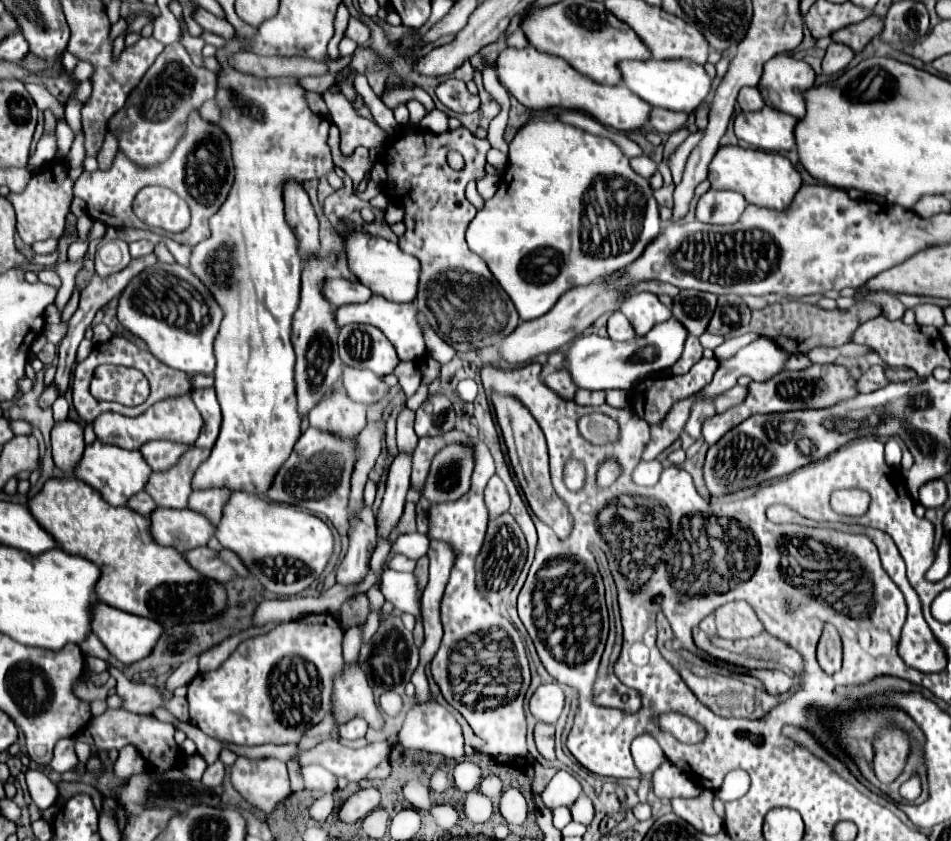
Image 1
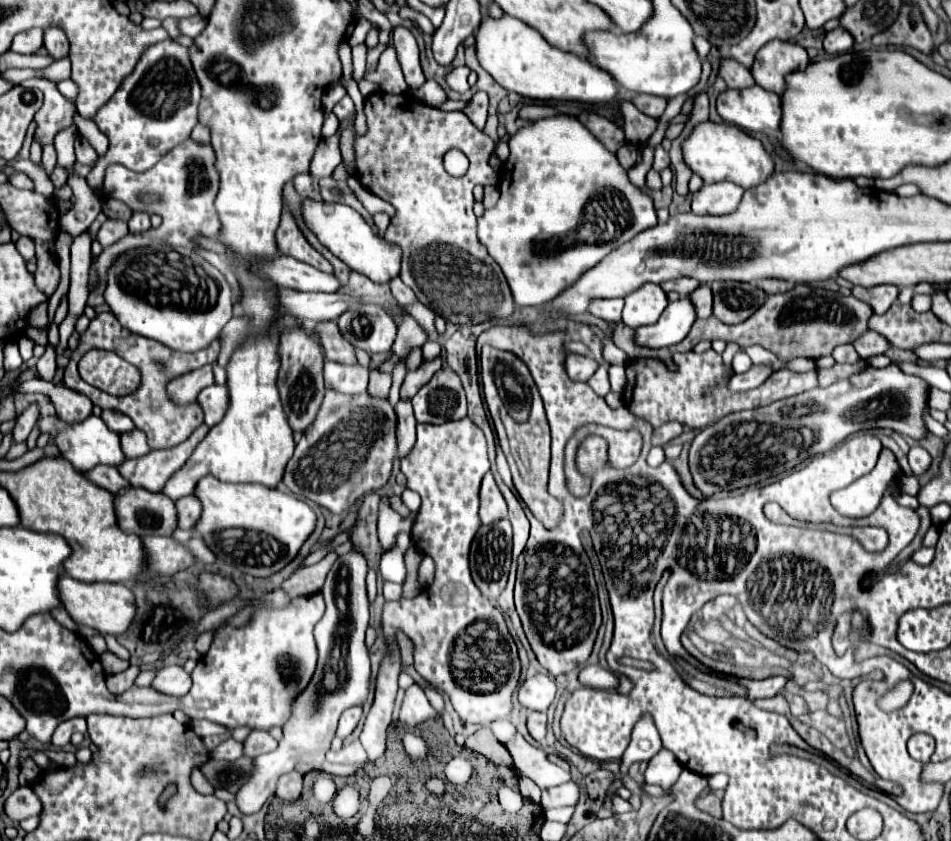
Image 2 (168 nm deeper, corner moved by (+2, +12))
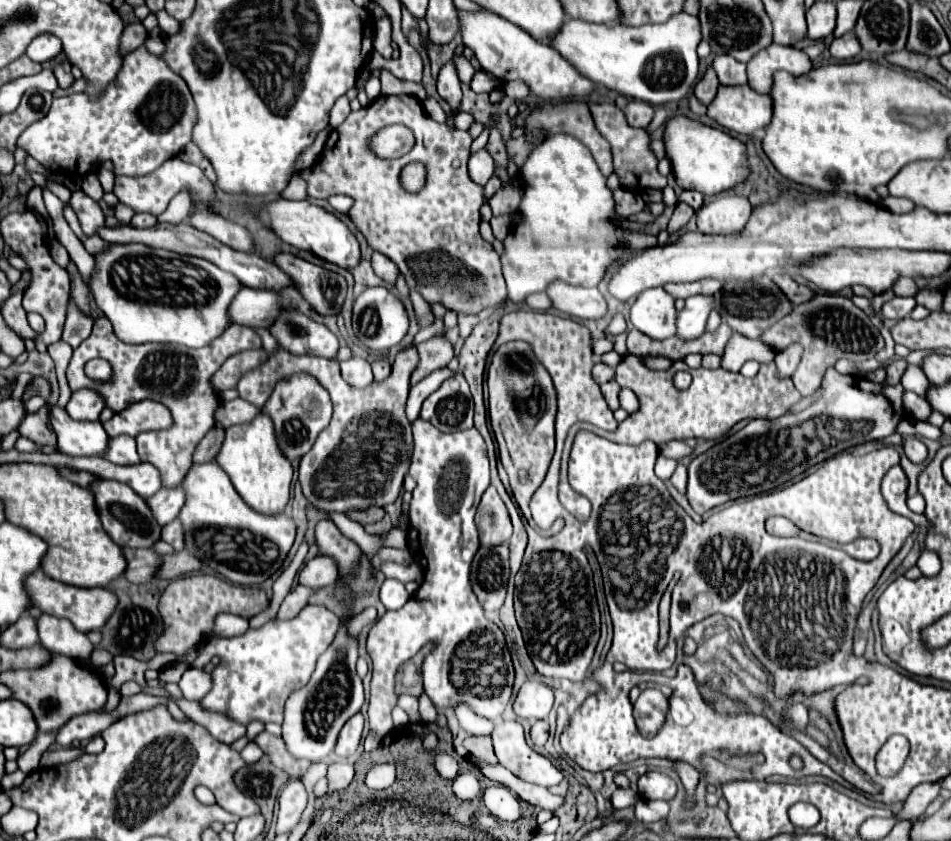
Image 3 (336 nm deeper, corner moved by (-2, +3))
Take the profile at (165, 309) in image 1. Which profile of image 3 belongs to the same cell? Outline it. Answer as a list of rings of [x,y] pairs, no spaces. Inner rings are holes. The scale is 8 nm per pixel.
[[[110,244],[100,254],[94,254],[96,268],[90,274],[88,288],[96,306],[112,322],[114,334],[126,344],[184,344],[184,346],[206,346],[218,332],[228,326],[228,306],[242,288],[242,282],[218,266],[196,256],[178,256],[164,250],[154,250],[144,244]]]

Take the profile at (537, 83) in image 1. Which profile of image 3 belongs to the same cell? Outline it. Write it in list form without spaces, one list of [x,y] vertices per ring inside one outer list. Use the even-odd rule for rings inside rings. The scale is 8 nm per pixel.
[[[458,10],[460,18],[460,34],[464,46],[472,48],[482,70],[494,74],[502,82],[510,80],[524,80],[530,86],[530,92],[542,100],[562,100],[574,96],[586,96],[592,92],[592,82],[576,72],[572,64],[568,64],[552,46],[534,40],[522,28],[510,24],[508,20],[500,18],[498,14],[490,14],[488,10],[478,12],[462,12]]]

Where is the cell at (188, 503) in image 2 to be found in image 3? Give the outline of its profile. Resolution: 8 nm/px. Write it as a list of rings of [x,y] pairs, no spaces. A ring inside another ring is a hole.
[[[178,520],[166,524],[162,528],[162,540],[168,542],[176,552],[184,550],[184,532],[182,532],[182,524]]]

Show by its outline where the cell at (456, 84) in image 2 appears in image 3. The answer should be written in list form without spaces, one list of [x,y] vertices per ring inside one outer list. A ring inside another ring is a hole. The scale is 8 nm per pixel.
[[[454,54],[452,56],[452,60],[454,60],[454,68],[458,68],[458,78],[460,78],[460,82],[464,82],[464,84],[468,84],[470,80],[472,80],[472,76],[474,76],[474,66],[462,56],[462,54]]]

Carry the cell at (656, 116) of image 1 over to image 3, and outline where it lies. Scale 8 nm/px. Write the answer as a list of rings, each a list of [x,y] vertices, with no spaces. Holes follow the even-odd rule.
[[[632,100],[628,102],[628,106],[624,108],[624,114],[626,114],[626,120],[630,126],[634,128],[646,128],[654,116],[654,108],[646,102],[638,102],[638,100]]]

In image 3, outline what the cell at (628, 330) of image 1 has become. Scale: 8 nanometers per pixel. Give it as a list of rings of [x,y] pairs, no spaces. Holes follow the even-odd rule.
[[[554,282],[546,288],[552,308],[576,318],[602,318],[606,314],[606,300],[598,288],[580,288],[566,282]]]

